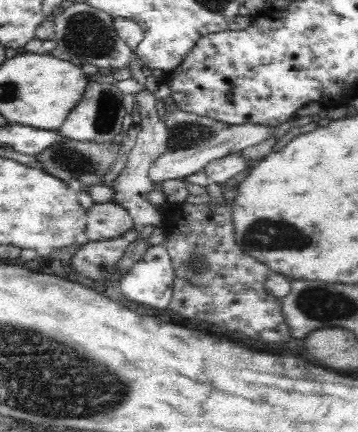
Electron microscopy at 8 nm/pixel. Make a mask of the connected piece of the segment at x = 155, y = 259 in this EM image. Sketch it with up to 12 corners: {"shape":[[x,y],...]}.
{"shape":[[149,247],[113,289],[123,299],[167,309],[171,256]]}

